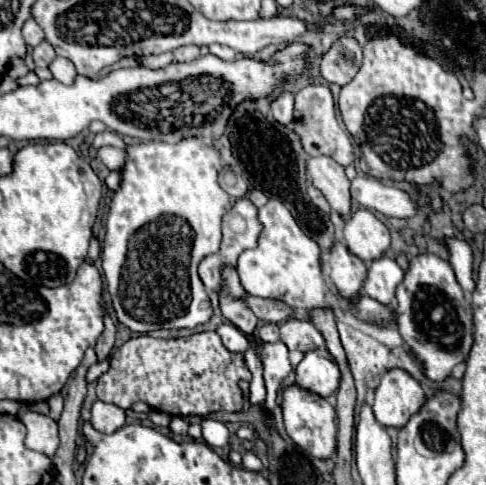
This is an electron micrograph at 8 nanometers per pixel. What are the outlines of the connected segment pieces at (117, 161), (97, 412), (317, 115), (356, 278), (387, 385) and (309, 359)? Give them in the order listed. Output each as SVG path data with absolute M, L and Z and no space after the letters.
M105 146L105 148L99 148L97 150L101 162L109 168L109 170L121 170L123 168L123 160L125 160L125 150L119 150L119 148L111 148L111 146Z
M97 400L91 408L91 424L95 430L99 430L103 434L113 434L115 430L119 430L125 424L125 410L115 404Z
M309 84L303 90L295 94L295 112L293 112L293 128L295 134L299 136L303 150L309 156L329 156L341 166L349 166L355 160L351 140L347 132L339 126L337 116L335 116L335 104L331 90L325 84Z
M335 242L329 250L329 280L337 288L337 292L345 298L355 300L367 276L367 266L355 254L347 252L343 242Z
M391 368L383 374L375 390L373 412L381 426L401 428L425 402L425 392L419 382L401 368Z
M315 348L303 356L299 366L295 368L297 384L307 388L323 398L339 388L341 372L335 360L329 356L327 348Z

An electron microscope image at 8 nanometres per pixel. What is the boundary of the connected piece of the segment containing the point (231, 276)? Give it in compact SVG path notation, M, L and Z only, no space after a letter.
M223 264L223 292L219 294L221 312L227 320L231 320L241 332L253 334L257 326L257 316L245 302L247 294L239 284L237 270L231 264Z

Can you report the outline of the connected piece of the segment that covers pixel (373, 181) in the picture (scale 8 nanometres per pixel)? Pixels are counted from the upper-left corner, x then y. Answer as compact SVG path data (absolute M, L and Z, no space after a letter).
M357 176L351 182L351 198L363 208L377 210L385 216L411 218L415 214L411 194L393 186L385 186L383 182L371 176Z

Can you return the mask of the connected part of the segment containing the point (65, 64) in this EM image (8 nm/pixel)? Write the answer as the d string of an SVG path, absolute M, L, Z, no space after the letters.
M57 56L57 58L51 62L49 70L51 70L53 78L59 80L61 84L71 84L71 82L75 80L75 76L77 76L77 70L75 70L75 66L71 64L71 60L61 58L61 56Z

